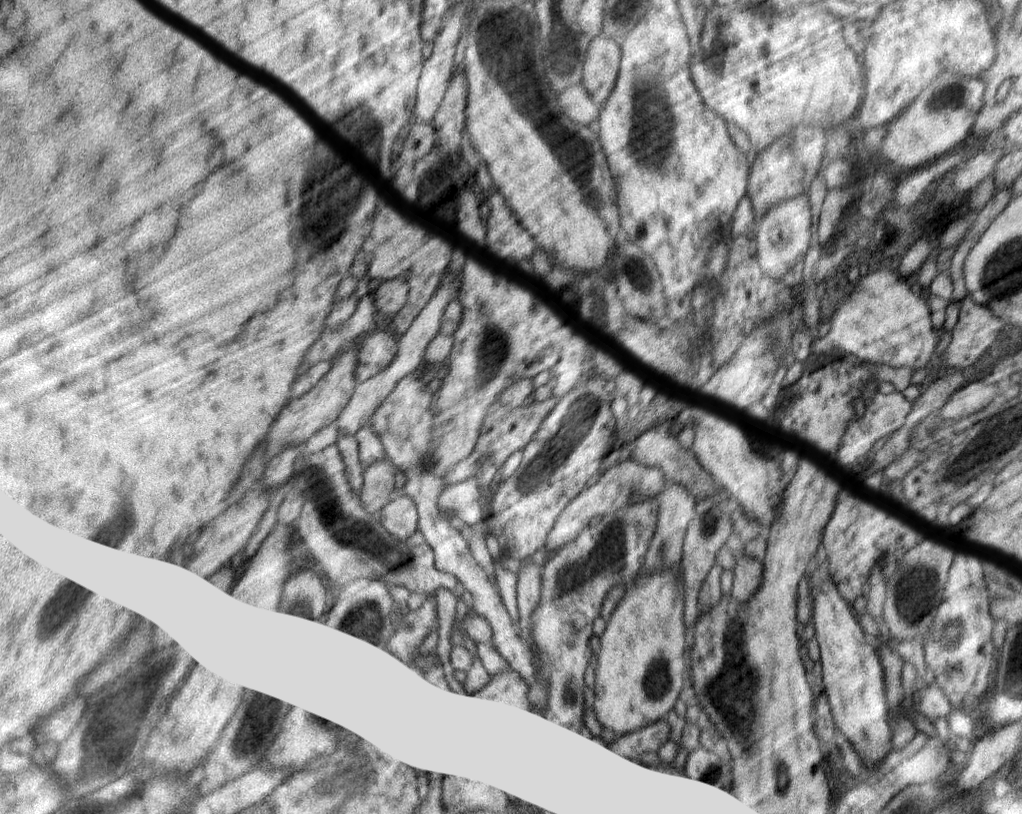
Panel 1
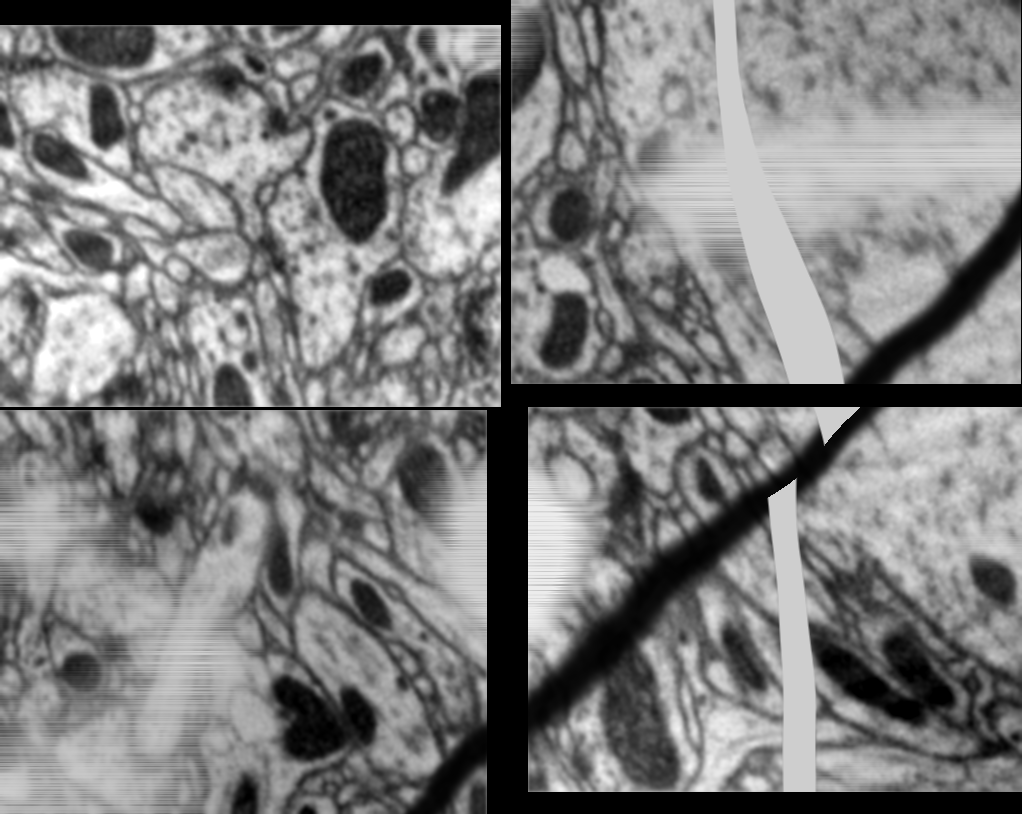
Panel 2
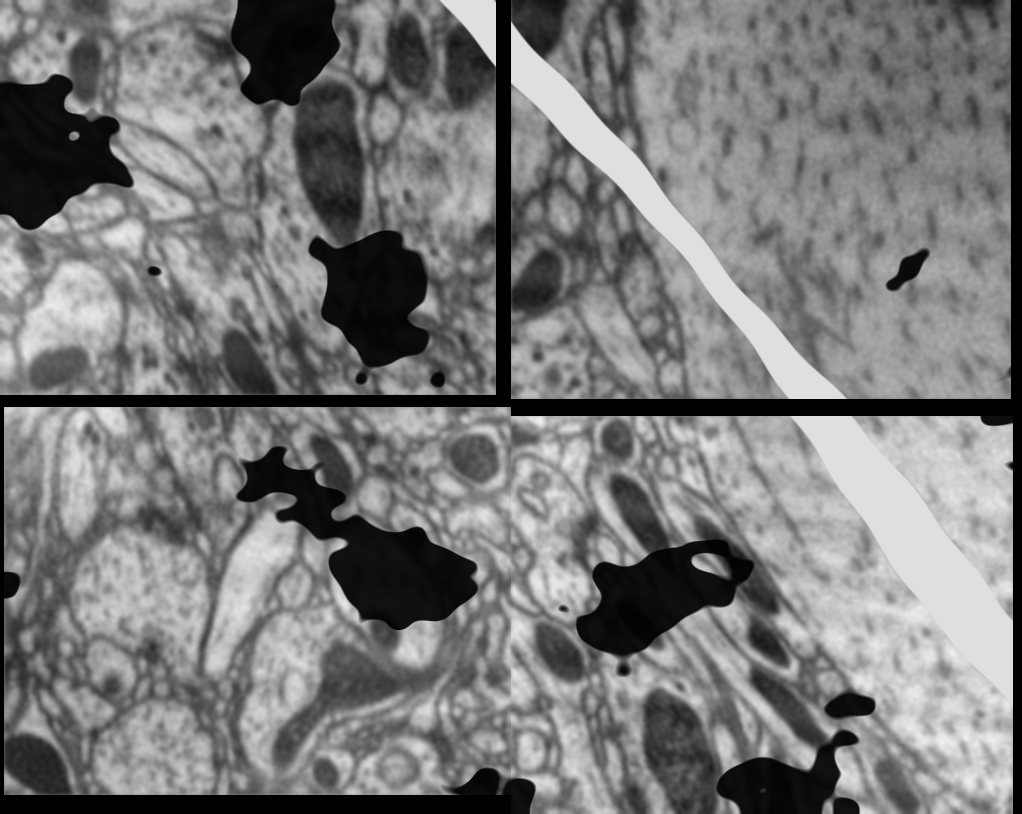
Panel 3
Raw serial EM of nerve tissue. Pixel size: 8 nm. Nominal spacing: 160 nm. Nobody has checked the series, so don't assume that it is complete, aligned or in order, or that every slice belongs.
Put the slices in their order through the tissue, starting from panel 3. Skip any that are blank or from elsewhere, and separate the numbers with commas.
3, 2, 1

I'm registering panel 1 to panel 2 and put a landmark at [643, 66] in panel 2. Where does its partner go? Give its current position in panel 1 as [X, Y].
[370, 55]

